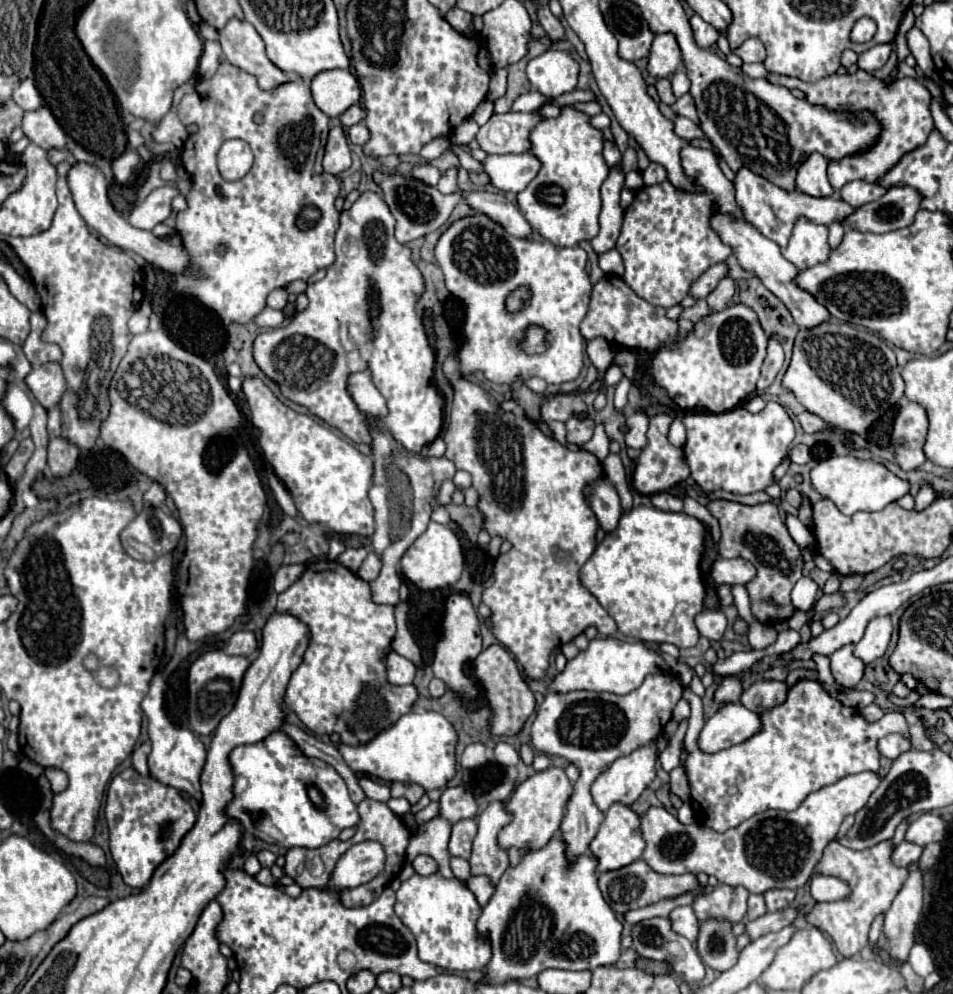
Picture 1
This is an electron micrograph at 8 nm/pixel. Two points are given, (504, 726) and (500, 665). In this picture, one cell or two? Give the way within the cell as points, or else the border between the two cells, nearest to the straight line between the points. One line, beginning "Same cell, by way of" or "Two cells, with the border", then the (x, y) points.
Same cell, by way of (494, 696)

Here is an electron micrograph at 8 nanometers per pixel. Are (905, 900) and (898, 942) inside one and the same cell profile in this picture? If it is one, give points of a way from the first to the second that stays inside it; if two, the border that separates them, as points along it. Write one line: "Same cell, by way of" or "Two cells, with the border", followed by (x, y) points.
Same cell, by way of (901, 940)

